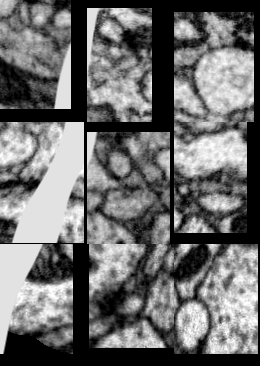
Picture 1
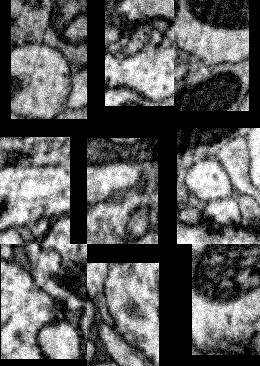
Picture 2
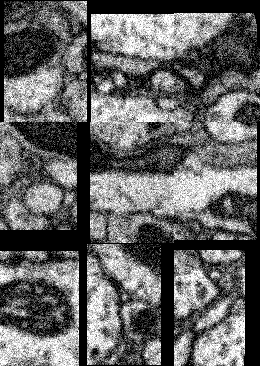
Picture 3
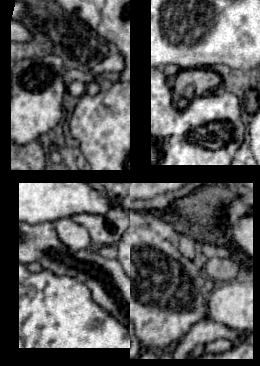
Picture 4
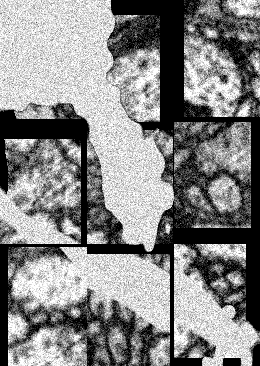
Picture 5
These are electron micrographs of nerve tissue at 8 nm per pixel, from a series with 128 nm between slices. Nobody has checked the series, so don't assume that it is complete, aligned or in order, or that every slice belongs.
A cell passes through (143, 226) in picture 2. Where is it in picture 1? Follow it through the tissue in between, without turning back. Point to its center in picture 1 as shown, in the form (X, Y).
(129, 203)

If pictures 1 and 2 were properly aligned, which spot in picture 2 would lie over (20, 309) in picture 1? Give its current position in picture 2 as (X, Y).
(226, 329)

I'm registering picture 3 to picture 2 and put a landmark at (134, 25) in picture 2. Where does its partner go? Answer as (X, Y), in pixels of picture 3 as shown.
(140, 78)

